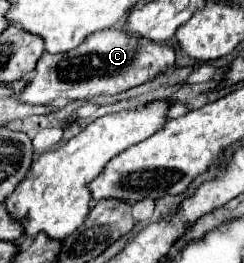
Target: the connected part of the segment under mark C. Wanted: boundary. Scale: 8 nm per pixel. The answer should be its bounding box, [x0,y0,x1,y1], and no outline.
[17,29,177,105]

